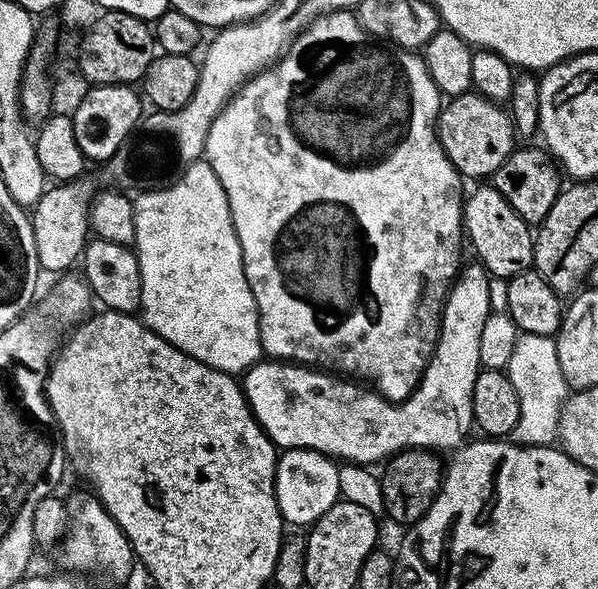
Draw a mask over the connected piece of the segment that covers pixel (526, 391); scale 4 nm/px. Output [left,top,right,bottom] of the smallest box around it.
[506,334,570,447]

